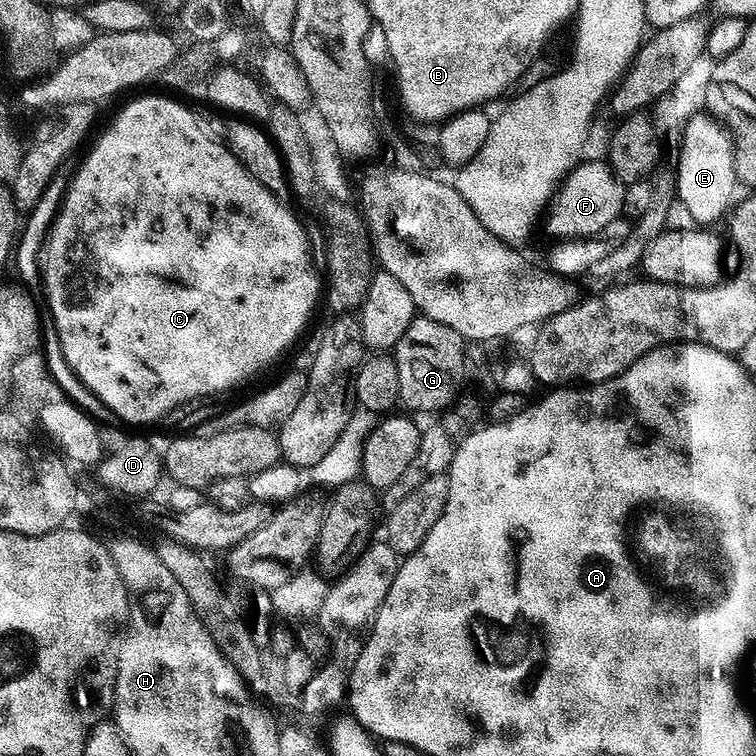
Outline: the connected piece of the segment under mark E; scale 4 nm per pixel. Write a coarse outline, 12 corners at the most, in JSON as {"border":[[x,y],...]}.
{"border":[[704,110],[678,137],[677,197],[712,226],[738,189],[731,137]]}

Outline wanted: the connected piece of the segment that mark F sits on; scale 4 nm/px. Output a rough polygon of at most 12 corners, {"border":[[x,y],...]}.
{"border":[[603,159],[564,177],[546,212],[556,238],[590,238],[624,212]]}

